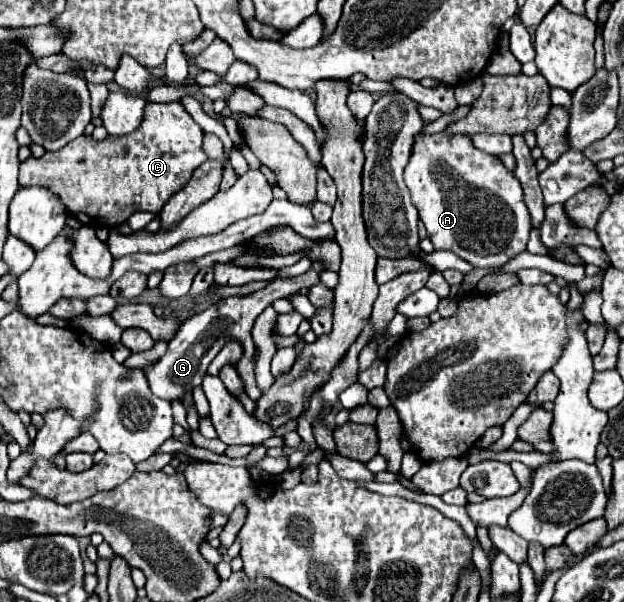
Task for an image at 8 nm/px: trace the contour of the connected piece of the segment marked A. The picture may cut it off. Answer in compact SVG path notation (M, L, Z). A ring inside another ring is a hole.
M417 135L403 179L435 249L453 251L475 267L501 267L525 251L531 215L523 201L521 183L505 169L499 157L485 155L469 137ZM441 167L453 173L449 187L445 187Z

